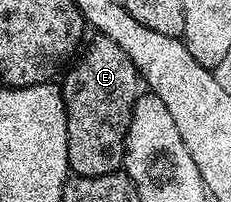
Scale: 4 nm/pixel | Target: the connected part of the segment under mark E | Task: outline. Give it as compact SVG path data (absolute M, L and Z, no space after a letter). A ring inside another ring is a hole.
M95 34L91 38L60 83L65 103L70 170L79 177L95 177L121 168L125 160L126 129L140 95L140 78L132 59L110 37Z

